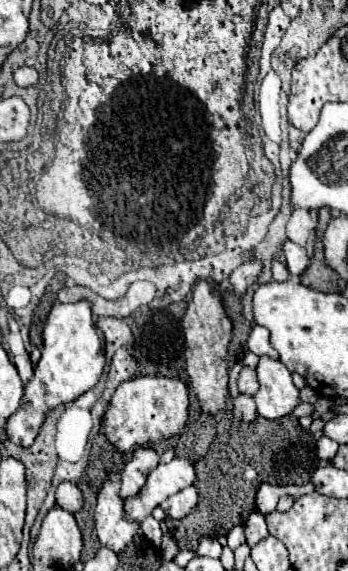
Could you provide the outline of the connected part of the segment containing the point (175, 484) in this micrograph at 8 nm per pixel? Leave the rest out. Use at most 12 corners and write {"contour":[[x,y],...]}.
{"contour":[[186,458],[158,464],[126,516],[142,522],[164,498],[192,482]]}

